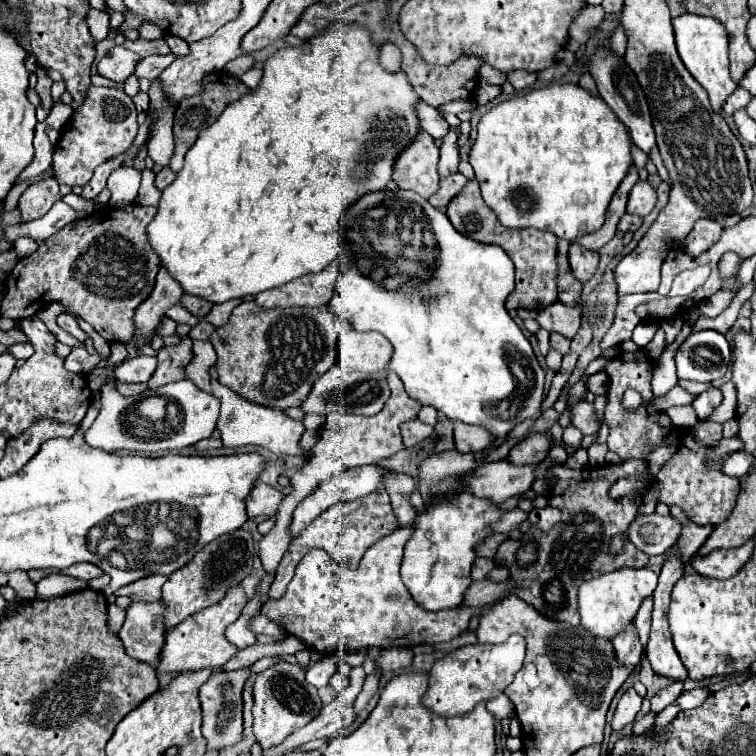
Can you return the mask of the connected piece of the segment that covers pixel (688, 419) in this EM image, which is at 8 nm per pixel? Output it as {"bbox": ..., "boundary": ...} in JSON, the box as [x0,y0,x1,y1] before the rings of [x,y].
{"bbox":[667,406,697,428],"boundary":[[[673,406],[667,410],[667,414],[671,416],[671,422],[679,428],[691,428],[697,422],[697,416],[691,406]]]}

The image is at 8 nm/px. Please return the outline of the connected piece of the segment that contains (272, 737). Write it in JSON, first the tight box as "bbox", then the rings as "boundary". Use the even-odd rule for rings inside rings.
{"bbox":[253,662,321,750],"boundary":[[[277,662],[259,672],[253,682],[253,734],[259,746],[265,750],[283,742],[289,734],[313,720],[321,712],[321,706],[317,688],[305,680],[305,670],[299,664]]]}

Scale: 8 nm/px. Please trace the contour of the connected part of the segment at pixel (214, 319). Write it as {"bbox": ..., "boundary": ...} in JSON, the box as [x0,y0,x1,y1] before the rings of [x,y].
{"bbox":[205,300,241,328],"boundary":[[[227,300],[227,302],[223,302],[223,304],[215,304],[215,306],[211,308],[211,312],[207,314],[205,320],[207,320],[209,324],[213,324],[215,328],[219,328],[219,326],[227,324],[231,310],[233,310],[235,306],[239,306],[239,304],[241,304],[241,300]]]}

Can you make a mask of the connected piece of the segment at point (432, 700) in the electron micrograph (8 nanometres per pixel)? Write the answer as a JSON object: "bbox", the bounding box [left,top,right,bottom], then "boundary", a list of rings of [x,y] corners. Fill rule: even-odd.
{"bbox":[423,634,525,718],"boundary":[[[513,634],[505,644],[473,644],[463,646],[439,658],[429,672],[429,688],[423,696],[423,706],[443,718],[469,714],[479,702],[497,698],[521,670],[525,660],[525,640]]]}

